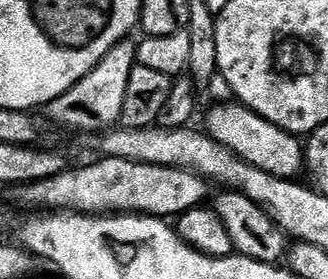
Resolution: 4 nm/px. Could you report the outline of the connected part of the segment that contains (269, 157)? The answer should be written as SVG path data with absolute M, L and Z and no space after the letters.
M218 103L206 117L205 132L210 138L232 151L235 157L268 175L297 178L304 169L304 145L295 134L276 127L261 112L247 109L241 103Z

